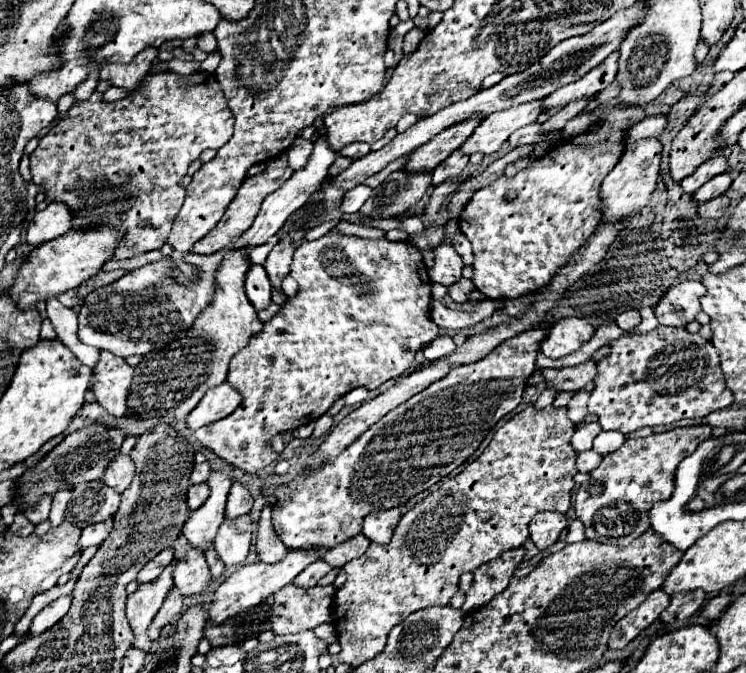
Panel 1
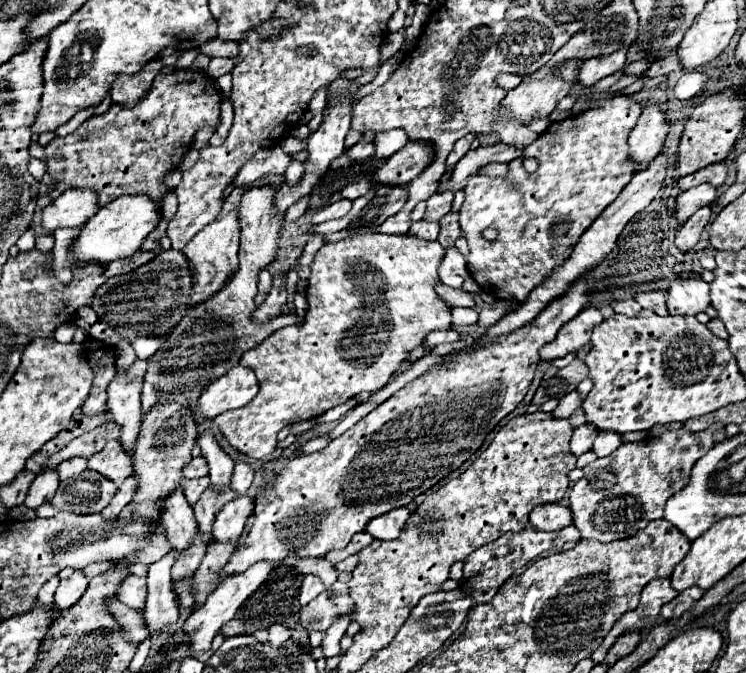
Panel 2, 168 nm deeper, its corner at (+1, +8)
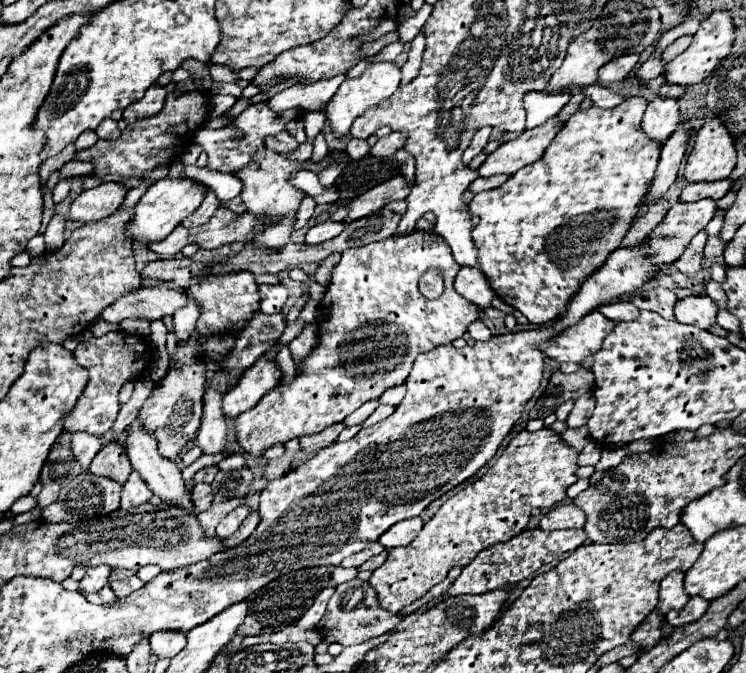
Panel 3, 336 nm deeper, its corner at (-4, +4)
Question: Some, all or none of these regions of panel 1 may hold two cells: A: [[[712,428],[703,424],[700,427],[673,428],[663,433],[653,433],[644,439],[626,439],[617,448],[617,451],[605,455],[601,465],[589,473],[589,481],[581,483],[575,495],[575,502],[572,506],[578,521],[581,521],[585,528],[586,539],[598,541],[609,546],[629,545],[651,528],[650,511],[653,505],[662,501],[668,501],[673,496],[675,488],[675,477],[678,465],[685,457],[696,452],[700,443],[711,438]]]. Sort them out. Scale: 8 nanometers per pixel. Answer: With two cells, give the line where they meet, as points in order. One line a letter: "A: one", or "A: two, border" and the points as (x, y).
A: one

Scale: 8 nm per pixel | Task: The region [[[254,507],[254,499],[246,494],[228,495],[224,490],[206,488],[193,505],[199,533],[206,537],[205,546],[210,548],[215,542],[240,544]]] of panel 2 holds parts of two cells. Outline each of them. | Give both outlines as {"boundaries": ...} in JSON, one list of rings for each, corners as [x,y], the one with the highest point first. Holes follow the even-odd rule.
{"boundaries":[[[[206,488],[198,502],[193,505],[193,512],[197,521],[199,533],[206,537],[205,546],[210,548],[215,539],[213,538],[213,524],[218,514],[226,503],[235,499],[235,495],[228,495],[224,490]]],[[[248,495],[235,496],[216,514],[213,524],[213,538],[222,544],[240,544],[246,522],[253,516],[254,499]]]]}

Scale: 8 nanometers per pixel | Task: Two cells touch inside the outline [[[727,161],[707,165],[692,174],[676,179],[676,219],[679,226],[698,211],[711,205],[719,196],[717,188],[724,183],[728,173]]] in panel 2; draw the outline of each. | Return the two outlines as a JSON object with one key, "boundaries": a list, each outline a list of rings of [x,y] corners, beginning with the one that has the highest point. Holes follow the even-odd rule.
{"boundaries":[[[[727,161],[707,165],[692,174],[684,175],[682,178],[676,179],[678,192],[691,189],[695,185],[709,184],[719,188],[728,173]]],[[[709,184],[695,185],[691,189],[676,193],[676,219],[679,226],[698,211],[711,205],[719,196],[717,187]]]]}

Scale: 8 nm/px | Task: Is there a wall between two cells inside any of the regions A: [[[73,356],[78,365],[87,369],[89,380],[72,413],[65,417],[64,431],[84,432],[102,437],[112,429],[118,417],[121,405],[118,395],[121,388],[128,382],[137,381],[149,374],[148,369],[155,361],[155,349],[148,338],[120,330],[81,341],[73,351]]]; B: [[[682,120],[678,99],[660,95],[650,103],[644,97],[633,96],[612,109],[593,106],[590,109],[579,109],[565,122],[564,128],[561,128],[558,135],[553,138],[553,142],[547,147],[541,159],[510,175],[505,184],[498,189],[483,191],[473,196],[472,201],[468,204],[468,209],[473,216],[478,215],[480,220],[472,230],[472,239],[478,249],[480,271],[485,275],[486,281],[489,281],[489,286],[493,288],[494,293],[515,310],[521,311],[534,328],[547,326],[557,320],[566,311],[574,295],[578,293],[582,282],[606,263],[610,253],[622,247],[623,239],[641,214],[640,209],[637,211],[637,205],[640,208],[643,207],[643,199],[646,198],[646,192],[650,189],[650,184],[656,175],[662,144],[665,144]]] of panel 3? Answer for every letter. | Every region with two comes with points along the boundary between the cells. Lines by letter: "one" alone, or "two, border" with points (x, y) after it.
A: one
B: two, border (648, 103), (640, 126), (647, 136), (661, 144)

